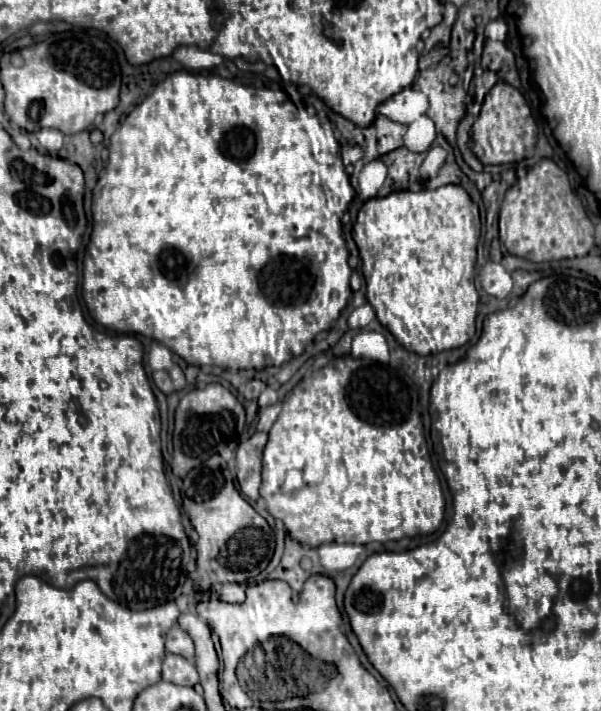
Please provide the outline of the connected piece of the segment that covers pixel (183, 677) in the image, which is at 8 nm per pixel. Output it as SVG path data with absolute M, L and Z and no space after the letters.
M167 653L163 661L163 679L175 685L195 685L199 681L197 669L185 657Z

